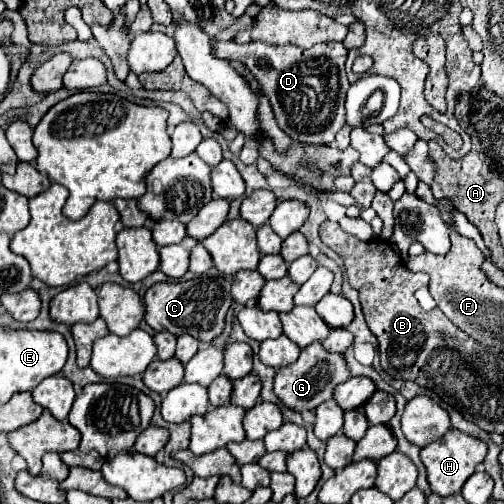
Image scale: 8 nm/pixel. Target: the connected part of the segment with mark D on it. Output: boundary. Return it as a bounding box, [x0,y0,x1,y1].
[212,42,350,144]

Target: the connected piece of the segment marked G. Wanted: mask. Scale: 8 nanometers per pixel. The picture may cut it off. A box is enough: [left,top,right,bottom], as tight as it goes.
[274,342,350,410]

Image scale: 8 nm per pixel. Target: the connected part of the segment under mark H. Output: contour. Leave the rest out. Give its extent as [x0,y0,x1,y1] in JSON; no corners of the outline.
[420,430,488,496]

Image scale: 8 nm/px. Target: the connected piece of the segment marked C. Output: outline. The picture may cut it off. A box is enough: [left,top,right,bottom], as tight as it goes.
[146,274,232,342]

